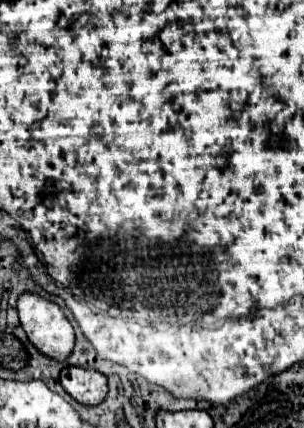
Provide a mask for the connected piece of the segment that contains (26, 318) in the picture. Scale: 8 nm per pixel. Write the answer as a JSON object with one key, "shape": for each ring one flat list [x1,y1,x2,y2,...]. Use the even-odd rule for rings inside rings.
{"shape":[[24,293,18,301,20,325,30,343,46,357,64,361,74,349,74,329,62,309,34,293]]}

